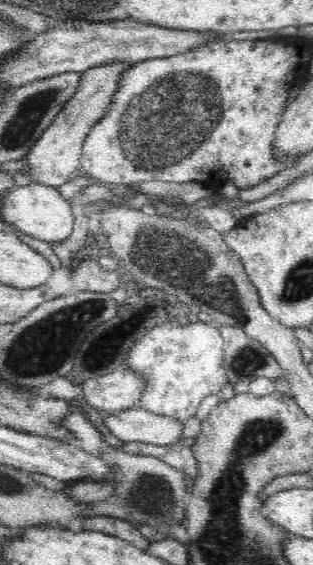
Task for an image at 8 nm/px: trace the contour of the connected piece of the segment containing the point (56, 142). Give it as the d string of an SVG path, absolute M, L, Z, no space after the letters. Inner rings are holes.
M121 62L104 64L81 74L79 90L34 143L30 151L20 159L29 166L29 179L32 182L59 187L69 182L74 173L80 170L83 142L91 128L109 109L113 95L119 89L118 83L121 75L129 67L133 67L133 65Z

